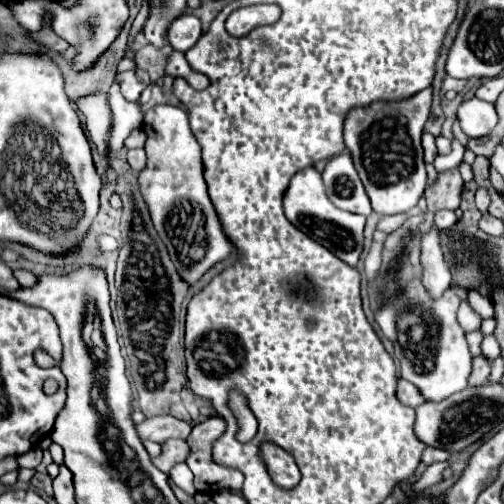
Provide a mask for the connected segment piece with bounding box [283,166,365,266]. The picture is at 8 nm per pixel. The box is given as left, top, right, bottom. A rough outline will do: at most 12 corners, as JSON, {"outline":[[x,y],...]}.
{"outline":[[311,166],[283,198],[285,216],[355,266],[365,216],[337,208]]}

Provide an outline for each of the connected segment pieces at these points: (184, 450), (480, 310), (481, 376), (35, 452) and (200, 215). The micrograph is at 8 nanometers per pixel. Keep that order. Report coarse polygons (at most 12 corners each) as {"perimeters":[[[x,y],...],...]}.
{"perimeters":[[[169,438],[161,444],[161,454],[153,458],[159,470],[189,456],[187,442]],[[469,292],[469,302],[481,318],[495,314],[491,298]],[[485,356],[473,358],[469,384],[489,382],[491,362]],[[34,447],[18,456],[20,468],[36,469],[43,451]],[[179,106],[145,112],[141,194],[181,280],[229,258]]]}

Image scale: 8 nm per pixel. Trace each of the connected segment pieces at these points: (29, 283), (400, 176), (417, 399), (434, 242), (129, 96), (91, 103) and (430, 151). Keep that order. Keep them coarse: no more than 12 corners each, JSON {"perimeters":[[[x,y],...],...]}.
{"perimeters":[[[27,270],[13,272],[21,287],[32,287],[37,278]],[[433,88],[351,110],[345,146],[379,214],[427,188]],[[399,378],[397,398],[411,408],[425,402],[417,386]],[[433,224],[421,240],[423,284],[439,298],[451,272]],[[141,68],[117,74],[121,96],[137,102],[151,84]],[[103,94],[83,98],[91,142],[105,158],[111,130],[111,108]],[[423,134],[425,162],[437,156],[435,136]]]}

